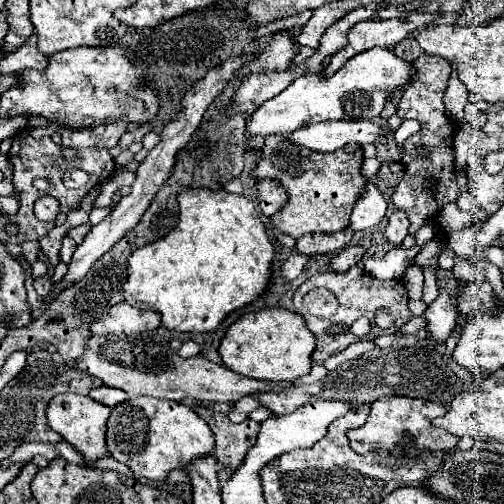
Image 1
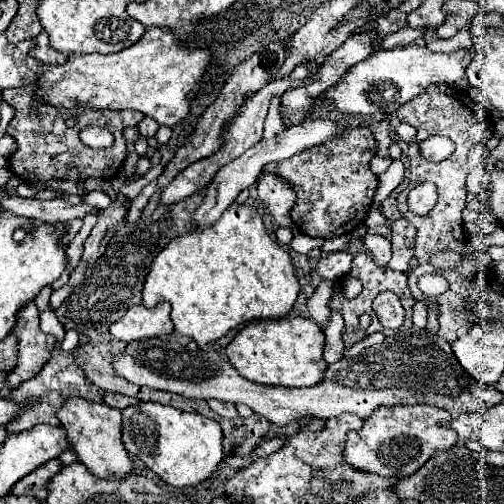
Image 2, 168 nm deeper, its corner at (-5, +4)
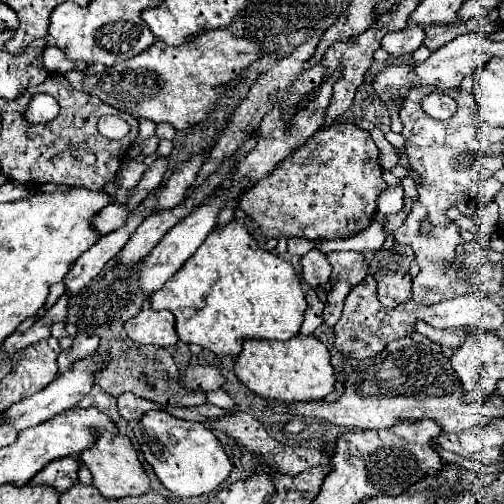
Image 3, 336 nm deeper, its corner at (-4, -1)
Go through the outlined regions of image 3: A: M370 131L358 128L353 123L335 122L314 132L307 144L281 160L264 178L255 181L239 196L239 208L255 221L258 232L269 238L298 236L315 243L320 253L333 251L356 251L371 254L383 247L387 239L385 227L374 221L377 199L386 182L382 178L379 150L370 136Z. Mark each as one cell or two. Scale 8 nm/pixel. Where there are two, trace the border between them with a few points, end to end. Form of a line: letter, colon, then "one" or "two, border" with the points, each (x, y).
A: two, border (373, 221), (363, 229), (347, 237), (317, 240), (314, 242)

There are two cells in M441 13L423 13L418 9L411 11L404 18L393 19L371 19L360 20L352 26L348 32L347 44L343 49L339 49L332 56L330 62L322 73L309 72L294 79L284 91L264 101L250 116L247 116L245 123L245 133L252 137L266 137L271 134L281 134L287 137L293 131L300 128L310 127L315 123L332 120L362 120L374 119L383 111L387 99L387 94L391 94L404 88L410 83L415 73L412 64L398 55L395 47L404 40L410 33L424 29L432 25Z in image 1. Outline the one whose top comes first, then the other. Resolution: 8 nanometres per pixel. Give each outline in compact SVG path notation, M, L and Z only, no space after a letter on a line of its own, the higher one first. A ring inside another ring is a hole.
M418 9L411 11L404 18L393 18L393 19L371 19L371 20L360 20L352 26L351 30L348 32L347 44L343 49L339 49L332 56L329 56L330 62L326 68L323 68L323 76L333 75L338 71L338 69L344 66L344 63L348 59L372 48L385 48L385 49L395 49L398 43L404 40L410 33L414 34L417 30L424 29L428 25L432 25L436 19L441 16L441 13L423 13Z
M367 49L348 59L333 75L309 72L294 79L284 91L264 101L247 116L245 133L252 137L271 134L287 137L297 129L324 121L374 119L383 111L387 94L407 86L414 73L412 64L395 49Z

